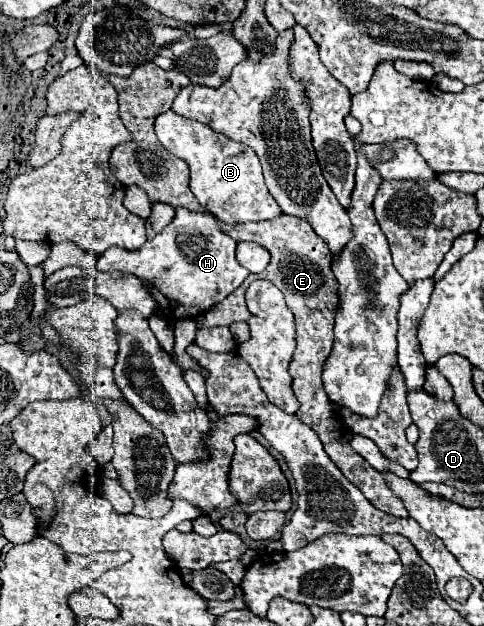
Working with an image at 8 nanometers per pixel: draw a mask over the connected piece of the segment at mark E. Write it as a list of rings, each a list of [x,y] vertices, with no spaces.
[[[280,214],[280,216],[276,216],[272,220],[264,220],[264,222],[246,222],[246,224],[218,222],[218,224],[234,240],[258,242],[260,246],[264,246],[270,252],[272,258],[264,272],[260,272],[256,276],[248,276],[244,280],[244,284],[236,292],[232,292],[232,296],[226,296],[220,304],[216,304],[216,308],[210,308],[202,316],[198,316],[196,326],[198,328],[216,328],[216,326],[230,326],[232,322],[238,322],[238,320],[246,322],[250,318],[250,312],[248,312],[246,300],[244,300],[244,292],[246,292],[248,284],[262,276],[264,280],[278,286],[286,298],[286,306],[294,314],[294,322],[296,322],[296,350],[294,350],[294,356],[292,356],[290,368],[288,368],[290,376],[294,378],[292,390],[300,402],[300,410],[296,412],[296,416],[300,420],[304,420],[304,424],[308,424],[320,436],[330,460],[340,468],[340,472],[354,486],[358,486],[358,490],[364,492],[364,496],[378,510],[392,514],[392,516],[406,518],[408,512],[406,512],[402,500],[398,500],[398,496],[394,496],[394,492],[388,490],[380,472],[374,470],[360,454],[356,454],[350,448],[348,442],[352,438],[352,430],[348,430],[348,426],[344,422],[340,422],[340,418],[330,410],[330,400],[322,388],[320,374],[322,374],[322,364],[332,350],[332,342],[334,342],[332,328],[334,328],[334,314],[336,314],[336,306],[338,306],[338,284],[330,270],[332,252],[330,252],[328,244],[324,240],[320,240],[320,236],[316,236],[312,226],[304,218],[296,218],[290,214]]]

